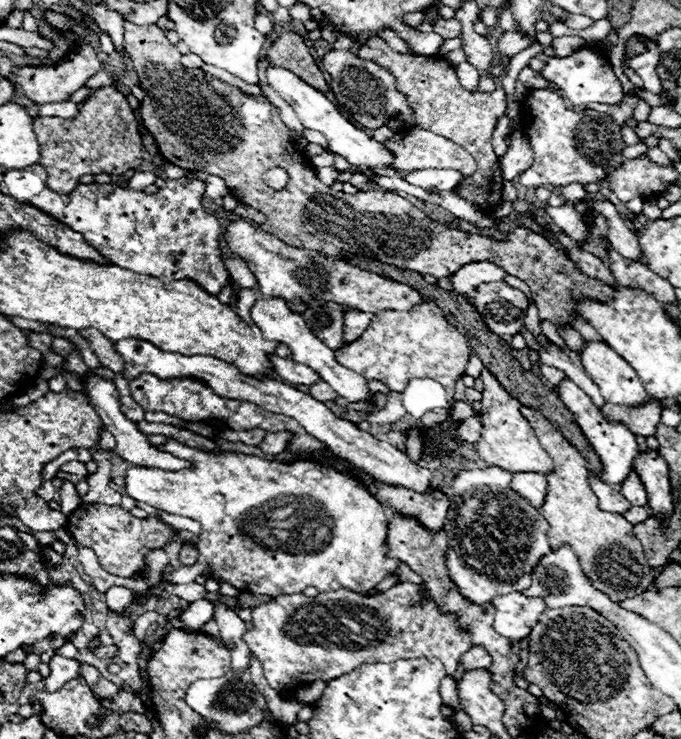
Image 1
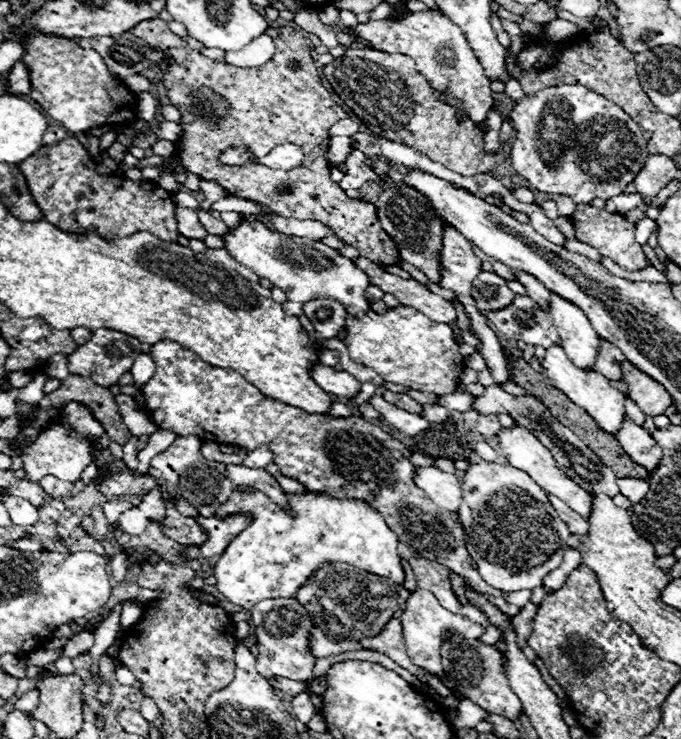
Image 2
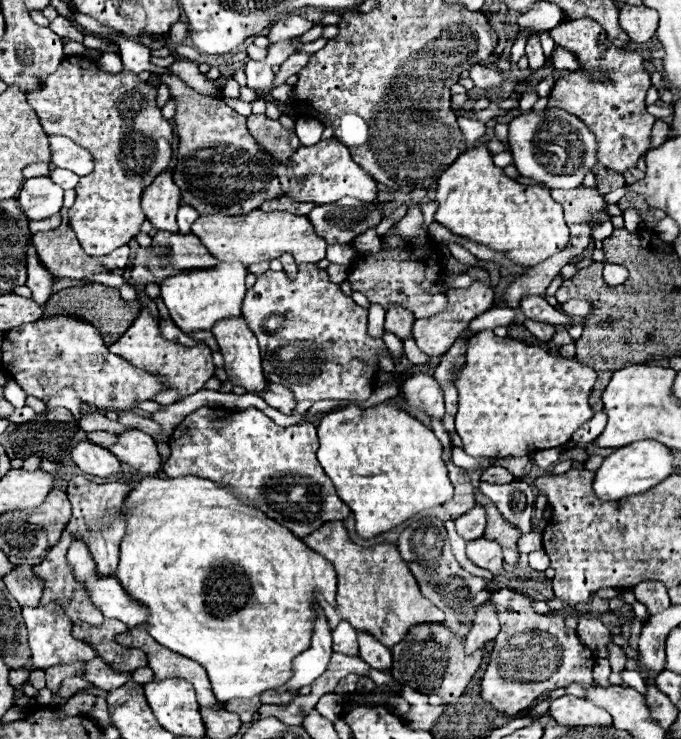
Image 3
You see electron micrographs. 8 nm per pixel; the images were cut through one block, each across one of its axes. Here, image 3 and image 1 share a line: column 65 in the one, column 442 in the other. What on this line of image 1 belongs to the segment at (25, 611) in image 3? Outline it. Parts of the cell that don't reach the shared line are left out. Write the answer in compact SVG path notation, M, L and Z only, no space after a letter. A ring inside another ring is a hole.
M410 582L398 584L378 596L360 596L348 588L338 592L324 592L316 598L308 598L304 594L298 596L276 596L270 602L252 610L254 628L246 632L246 644L260 660L264 678L270 688L282 692L296 688L300 684L310 684L316 680L328 682L346 672L352 672L360 664L374 662L396 662L408 658L438 658L446 666L446 672L452 676L458 666L458 658L472 646L471 638L466 629L458 626L456 614L442 614L436 602L428 594L420 594L426 590L426 584L416 586Z

